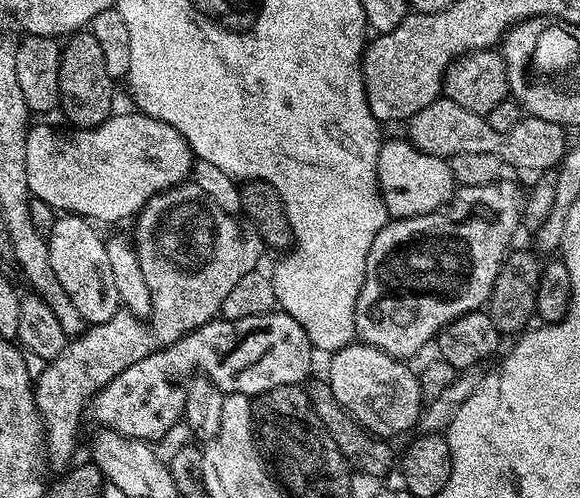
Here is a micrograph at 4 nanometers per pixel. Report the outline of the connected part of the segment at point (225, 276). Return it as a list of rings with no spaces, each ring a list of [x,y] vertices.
[[[183,183],[172,186],[162,193],[154,194],[139,212],[137,213],[134,225],[134,237],[132,236],[132,244],[134,249],[138,252],[140,268],[144,273],[144,279],[147,280],[148,291],[151,292],[151,313],[148,318],[148,324],[145,320],[134,317],[133,314],[127,311],[120,311],[116,315],[112,315],[112,319],[108,319],[108,323],[100,323],[99,325],[90,325],[85,331],[77,334],[67,344],[66,350],[60,355],[56,355],[52,360],[45,362],[41,366],[42,374],[37,374],[36,380],[33,382],[32,388],[34,391],[34,406],[38,408],[38,419],[41,428],[44,430],[44,453],[51,457],[56,464],[62,465],[74,453],[74,444],[78,441],[78,416],[84,413],[87,408],[88,402],[93,398],[94,394],[99,389],[105,387],[110,380],[116,375],[120,375],[120,371],[128,371],[128,367],[132,367],[132,363],[140,363],[140,359],[144,359],[148,355],[155,353],[157,349],[176,343],[186,334],[191,333],[193,329],[198,329],[202,325],[215,320],[222,312],[222,304],[228,295],[228,291],[232,291],[232,287],[236,287],[236,283],[240,283],[240,279],[244,279],[244,275],[255,272],[259,268],[258,260],[261,259],[262,253],[264,254],[264,246],[262,238],[258,236],[257,232],[250,231],[245,233],[242,230],[243,222],[232,213],[225,213],[220,207],[216,207],[216,203],[212,203],[208,199],[208,195],[200,188],[200,186],[193,183]]]

